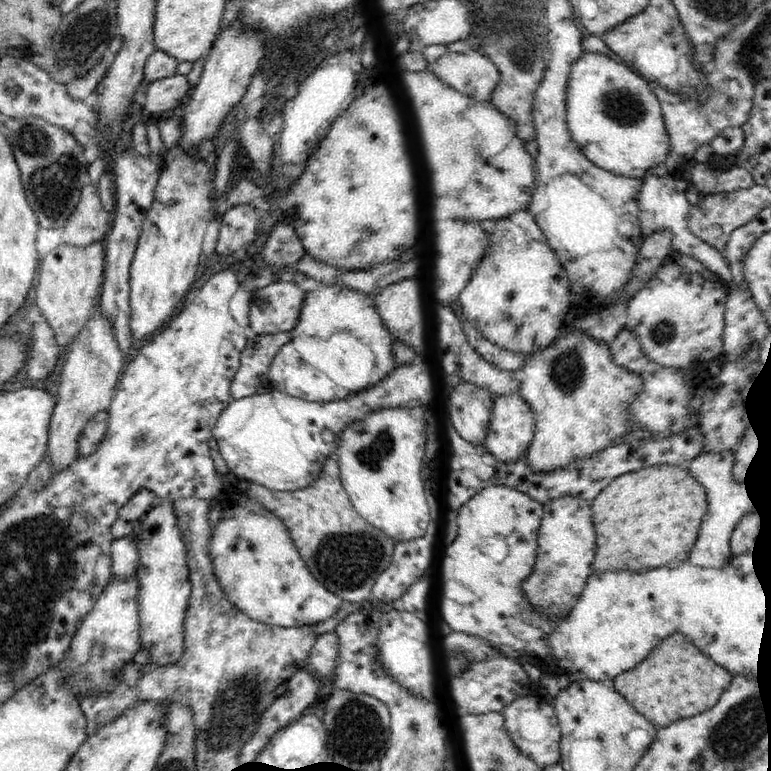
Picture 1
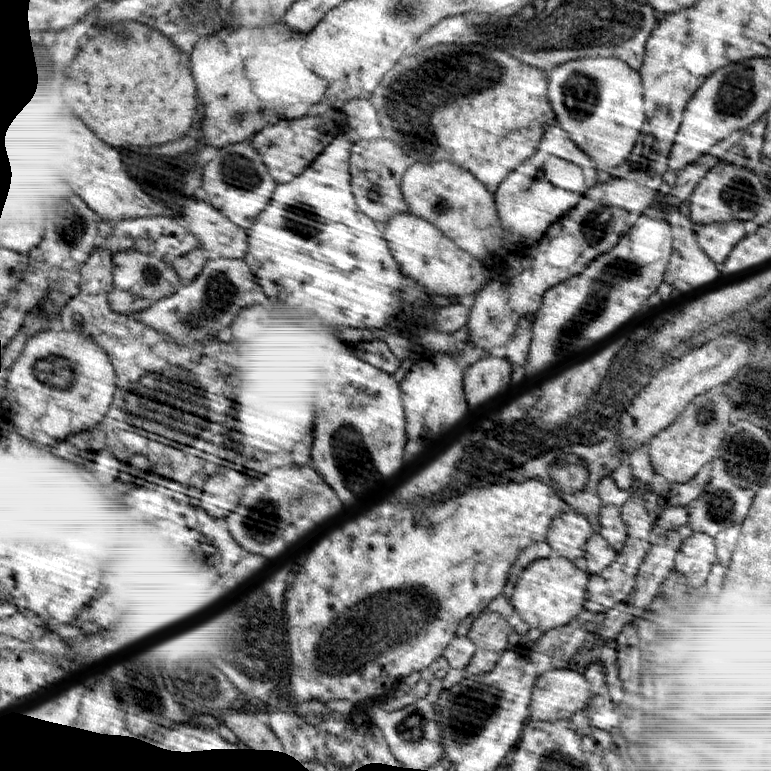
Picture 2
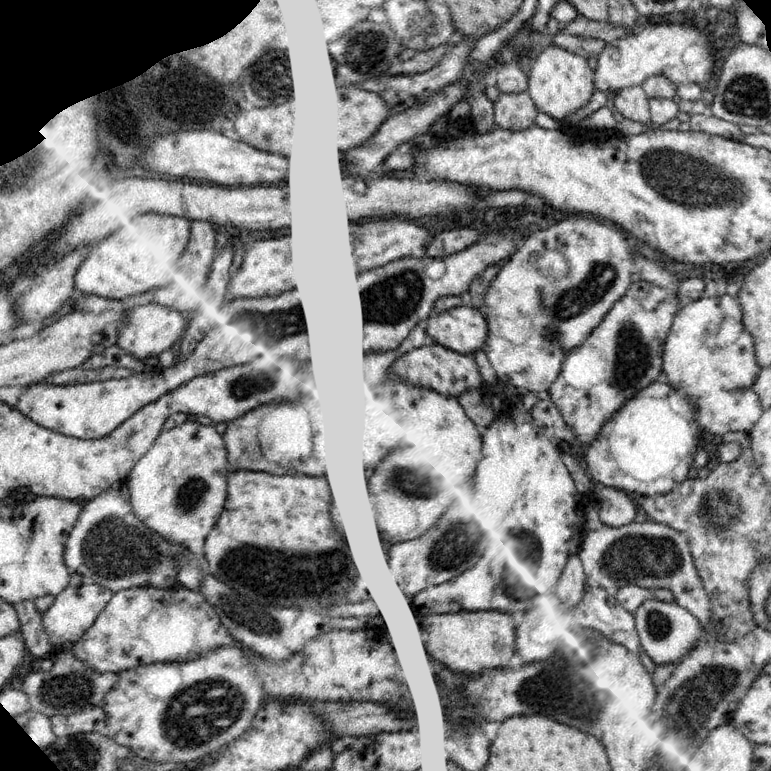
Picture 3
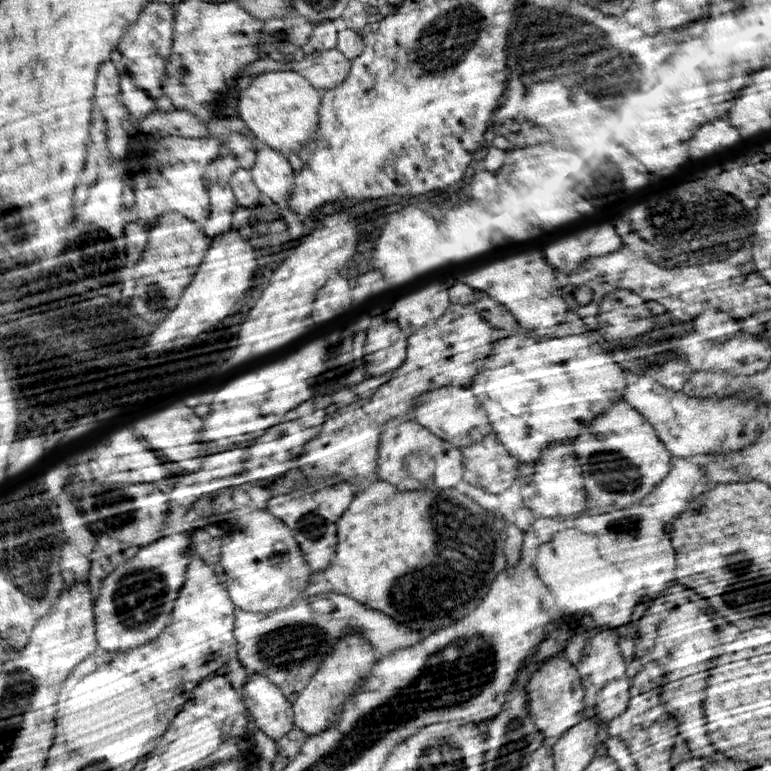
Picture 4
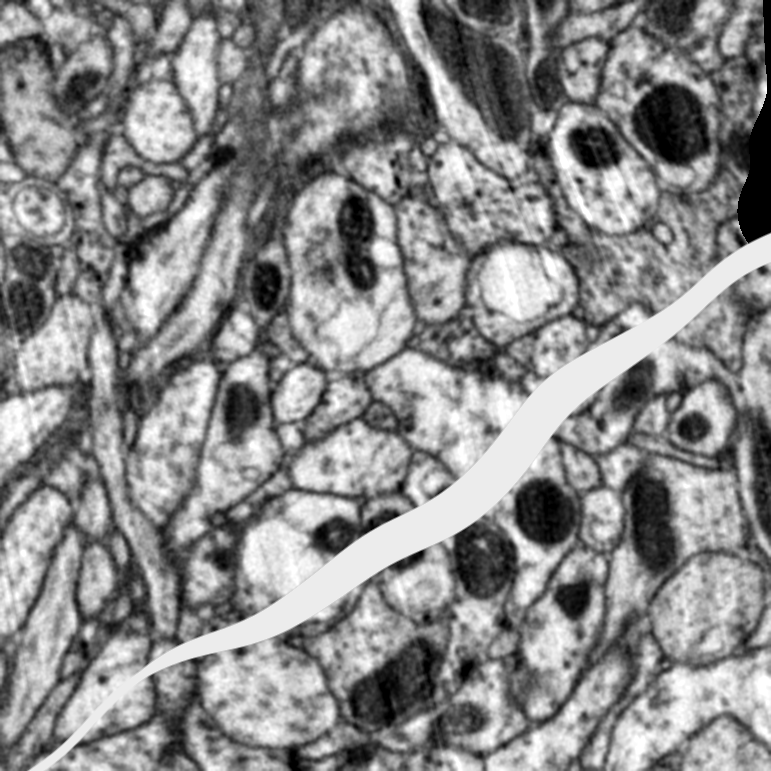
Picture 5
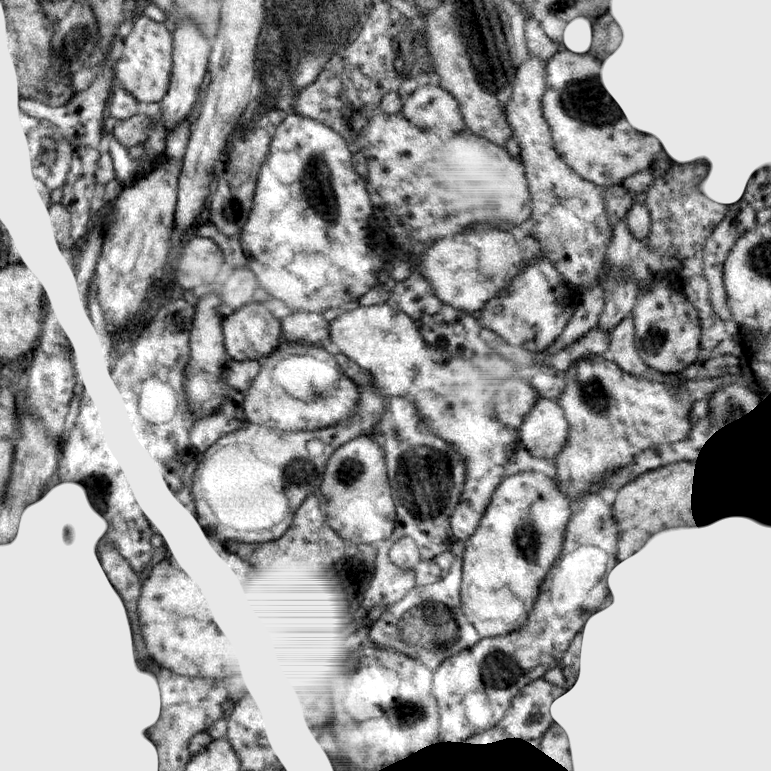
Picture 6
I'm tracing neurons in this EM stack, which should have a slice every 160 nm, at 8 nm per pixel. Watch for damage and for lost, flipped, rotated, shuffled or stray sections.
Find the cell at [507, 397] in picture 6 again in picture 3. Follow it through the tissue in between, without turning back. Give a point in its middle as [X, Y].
[571, 587]

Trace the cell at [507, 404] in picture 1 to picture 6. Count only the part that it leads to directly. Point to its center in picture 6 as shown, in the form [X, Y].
[544, 430]

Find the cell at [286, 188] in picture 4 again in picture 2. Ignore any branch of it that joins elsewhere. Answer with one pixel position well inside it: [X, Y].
[568, 532]

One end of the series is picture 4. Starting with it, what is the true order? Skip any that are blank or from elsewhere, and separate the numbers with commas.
4, 2, 3, 5, 6, 1

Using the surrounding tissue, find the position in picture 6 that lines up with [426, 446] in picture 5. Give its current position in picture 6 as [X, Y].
[392, 404]

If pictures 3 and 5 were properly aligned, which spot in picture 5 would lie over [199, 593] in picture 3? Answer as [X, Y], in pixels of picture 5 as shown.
[375, 749]

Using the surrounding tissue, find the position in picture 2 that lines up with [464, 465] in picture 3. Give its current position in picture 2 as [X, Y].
[413, 257]

